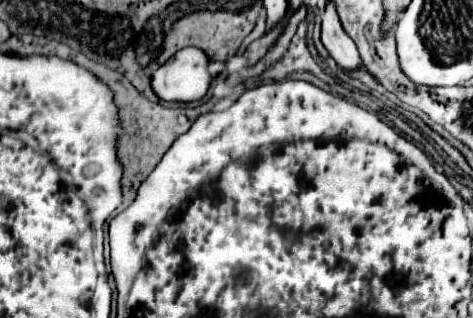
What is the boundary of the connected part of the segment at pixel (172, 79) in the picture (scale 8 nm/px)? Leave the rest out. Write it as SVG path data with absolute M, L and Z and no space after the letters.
M180 49L152 75L154 93L164 101L200 101L214 79L208 65L210 57L202 49Z

